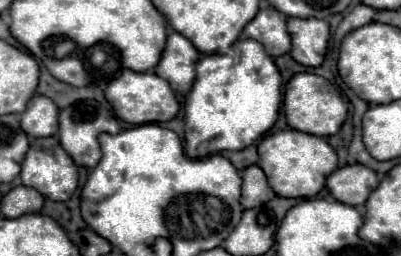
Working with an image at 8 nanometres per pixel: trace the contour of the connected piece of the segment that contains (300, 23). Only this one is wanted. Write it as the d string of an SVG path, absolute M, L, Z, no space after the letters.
M287 18L291 56L309 68L321 66L329 42L329 24L319 18Z

